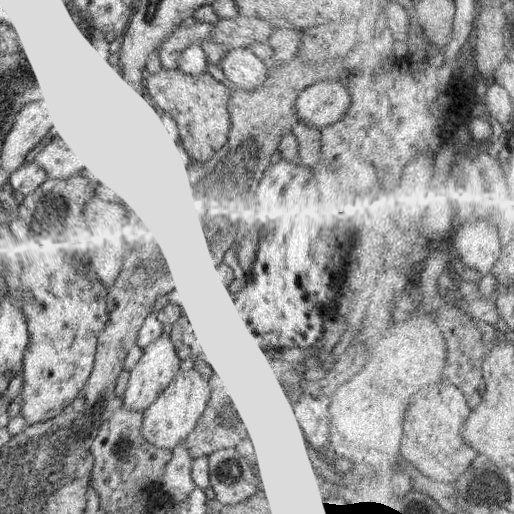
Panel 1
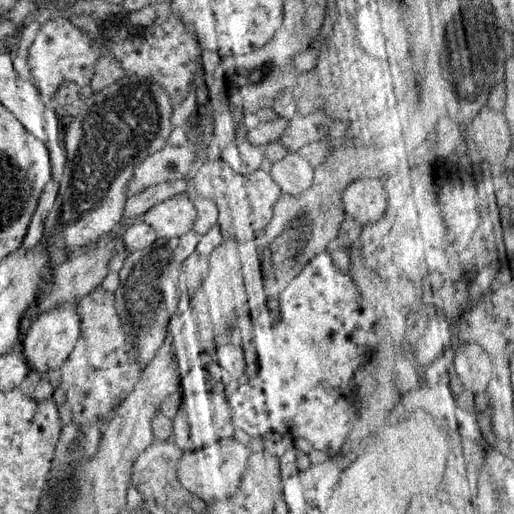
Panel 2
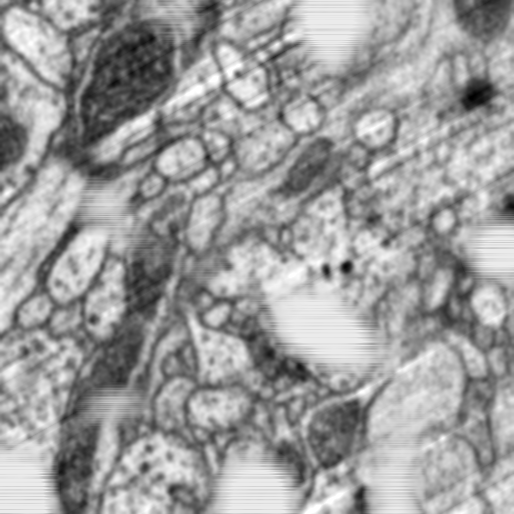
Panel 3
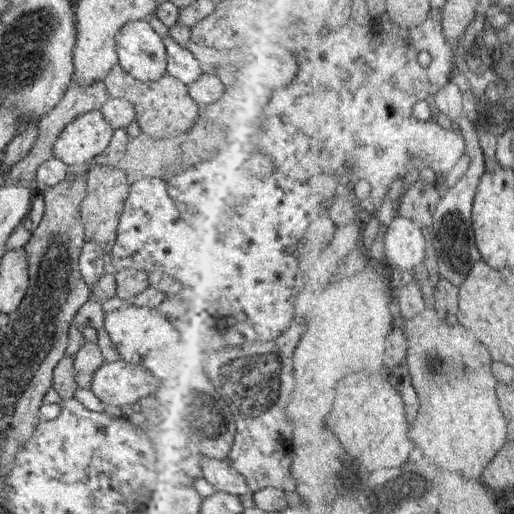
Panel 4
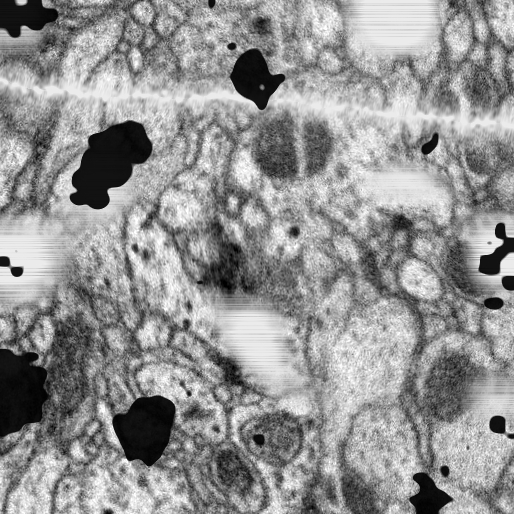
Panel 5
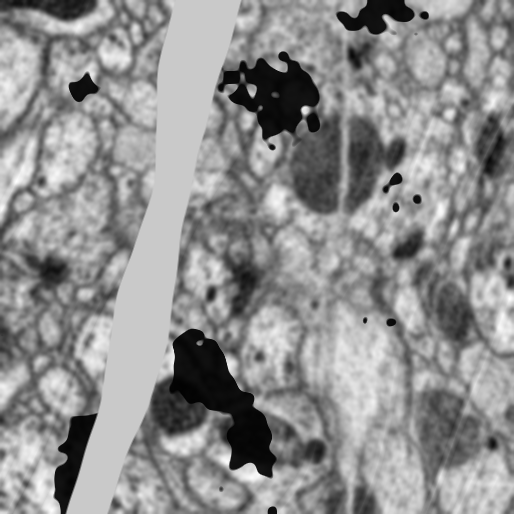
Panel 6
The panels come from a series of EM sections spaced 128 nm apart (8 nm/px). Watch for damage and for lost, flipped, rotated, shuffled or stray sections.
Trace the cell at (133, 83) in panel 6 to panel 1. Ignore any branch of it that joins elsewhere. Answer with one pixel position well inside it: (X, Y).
(200, 111)

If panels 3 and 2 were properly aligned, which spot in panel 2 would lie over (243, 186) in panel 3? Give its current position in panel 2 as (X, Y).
(231, 244)

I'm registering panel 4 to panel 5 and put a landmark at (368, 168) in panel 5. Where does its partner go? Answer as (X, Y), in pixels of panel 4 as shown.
(381, 124)

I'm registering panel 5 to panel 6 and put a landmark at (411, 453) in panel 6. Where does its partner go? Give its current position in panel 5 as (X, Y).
(406, 423)

